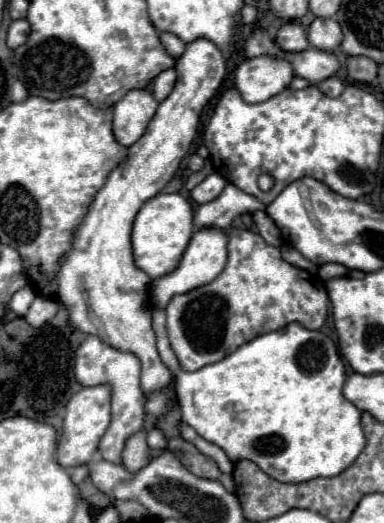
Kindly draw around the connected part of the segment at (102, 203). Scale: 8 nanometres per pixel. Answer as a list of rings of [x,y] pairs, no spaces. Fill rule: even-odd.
[[[196,39],[176,61],[176,87],[160,103],[146,133],[128,149],[128,157],[108,175],[106,185],[94,197],[88,215],[74,235],[74,251],[70,251],[56,271],[58,301],[70,309],[70,325],[100,337],[104,343],[134,353],[142,363],[142,391],[168,389],[174,381],[172,371],[160,361],[156,337],[152,331],[152,311],[148,305],[150,277],[136,267],[132,255],[132,223],[140,207],[158,195],[176,175],[180,161],[196,137],[200,113],[204,105],[222,85],[226,67],[222,51],[208,39]]]

